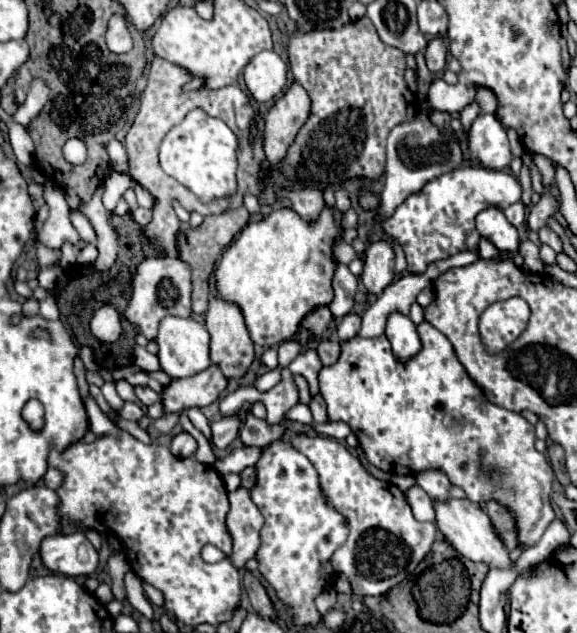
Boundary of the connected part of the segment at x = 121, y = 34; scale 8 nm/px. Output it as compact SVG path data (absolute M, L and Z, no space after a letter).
M113 16L109 20L105 40L107 40L107 48L111 52L115 52L115 54L131 50L133 40L131 40L131 34L129 34L129 30L127 30L127 26L125 26L125 22L123 22L121 16Z

